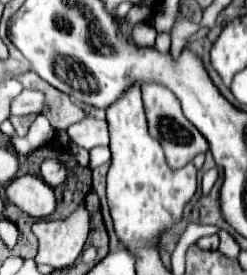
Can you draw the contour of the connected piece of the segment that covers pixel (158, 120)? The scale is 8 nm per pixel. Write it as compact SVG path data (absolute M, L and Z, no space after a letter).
M142 84L142 100L144 100L144 108L146 108L146 118L148 118L148 132L152 138L156 138L160 142L160 146L164 148L166 154L166 164L172 170L180 170L184 168L188 162L194 160L194 156L204 154L208 150L208 142L204 140L204 136L186 120L186 116L180 110L180 102L176 100L176 96L172 96L172 92L168 92L168 88L158 86L158 84Z

